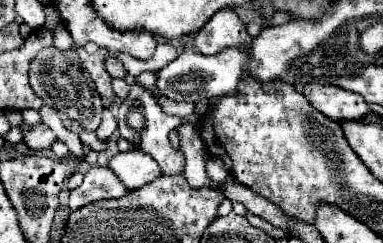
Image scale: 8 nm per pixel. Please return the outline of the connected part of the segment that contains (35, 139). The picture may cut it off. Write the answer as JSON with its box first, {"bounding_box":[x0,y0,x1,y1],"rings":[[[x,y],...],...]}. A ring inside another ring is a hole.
{"bounding_box":[22,124,56,150],"rings":[[[22,124],[24,128],[24,142],[28,148],[32,150],[44,150],[44,148],[50,148],[52,142],[56,140],[54,132],[46,126],[46,124],[38,124],[34,128],[30,128],[28,124]]]}

